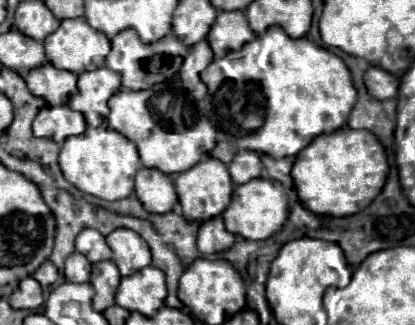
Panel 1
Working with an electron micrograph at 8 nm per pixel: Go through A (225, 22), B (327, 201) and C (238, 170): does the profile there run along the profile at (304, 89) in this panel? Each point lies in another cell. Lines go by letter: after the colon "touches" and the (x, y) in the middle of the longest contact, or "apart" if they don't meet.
A: touches (235, 50)
B: touches (317, 135)
C: touches (251, 150)

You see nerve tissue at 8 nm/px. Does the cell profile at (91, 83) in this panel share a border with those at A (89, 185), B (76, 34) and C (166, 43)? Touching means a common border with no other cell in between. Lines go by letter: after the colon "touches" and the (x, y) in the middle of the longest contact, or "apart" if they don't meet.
A: touches (96, 127)
B: touches (91, 70)
C: touches (117, 72)

